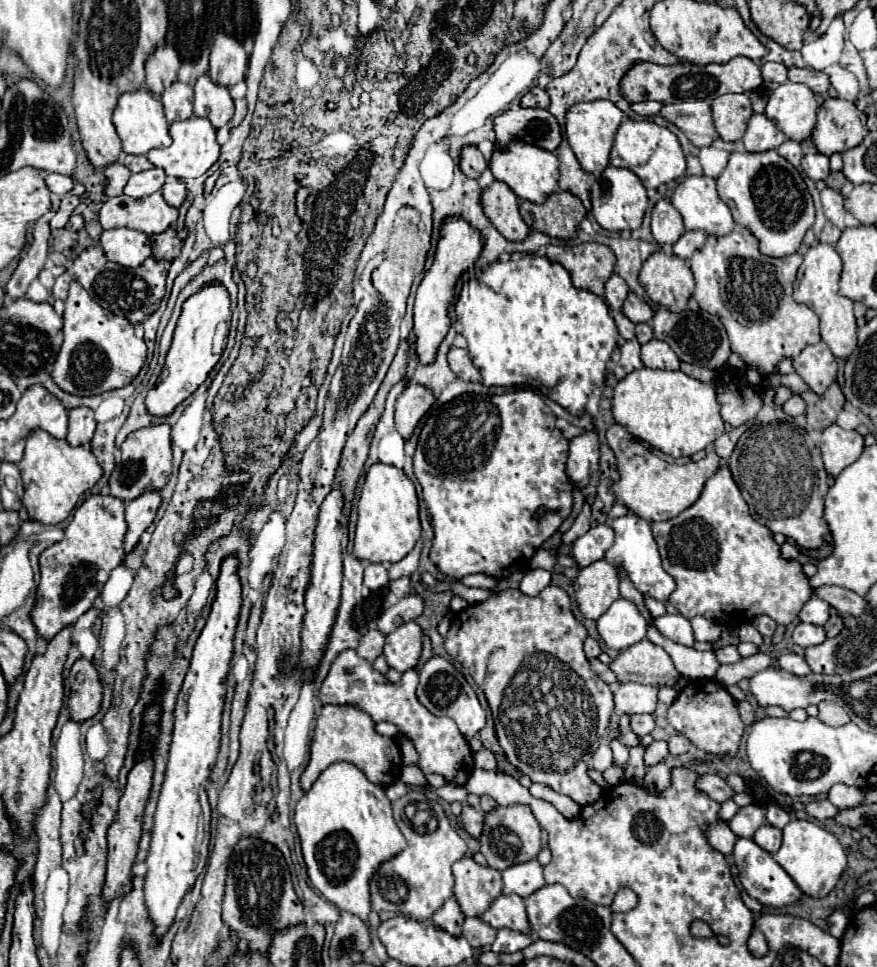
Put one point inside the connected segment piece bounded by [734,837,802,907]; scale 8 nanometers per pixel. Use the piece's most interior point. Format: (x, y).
(763, 879)

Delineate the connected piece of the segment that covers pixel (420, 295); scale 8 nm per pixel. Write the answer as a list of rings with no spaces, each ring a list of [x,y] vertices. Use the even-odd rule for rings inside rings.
[[[452,217],[452,219],[444,221],[442,237],[440,237],[438,249],[436,249],[436,259],[434,259],[430,271],[424,275],[422,283],[418,285],[416,301],[414,301],[414,335],[416,335],[416,355],[418,355],[420,365],[432,365],[436,361],[438,347],[450,329],[448,307],[452,301],[456,281],[466,269],[470,269],[474,265],[480,251],[482,251],[482,237],[464,219]]]

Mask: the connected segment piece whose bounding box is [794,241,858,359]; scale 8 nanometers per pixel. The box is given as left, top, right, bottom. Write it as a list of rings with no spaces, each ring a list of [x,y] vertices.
[[[816,241],[804,255],[804,263],[798,271],[798,279],[794,285],[794,299],[798,303],[808,305],[820,317],[820,333],[822,341],[830,347],[834,357],[846,359],[856,349],[856,319],[852,313],[852,301],[838,293],[838,279],[842,273],[842,259],[836,253],[834,245]]]

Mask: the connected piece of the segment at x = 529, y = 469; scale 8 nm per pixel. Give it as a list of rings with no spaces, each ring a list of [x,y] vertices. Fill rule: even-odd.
[[[516,389],[504,395],[474,395],[474,393],[466,393],[460,395],[456,399],[452,399],[450,403],[434,409],[428,417],[428,421],[422,425],[420,437],[418,437],[418,447],[414,453],[414,475],[422,485],[422,493],[424,493],[424,501],[428,505],[430,511],[430,519],[434,525],[434,545],[430,551],[430,559],[432,563],[450,577],[462,579],[464,575],[470,573],[484,573],[496,579],[504,579],[510,577],[516,571],[526,571],[530,567],[530,559],[536,553],[536,549],[558,531],[558,527],[562,525],[562,521],[570,515],[572,511],[572,481],[566,475],[566,457],[568,457],[568,439],[562,435],[562,431],[554,425],[556,415],[548,409],[548,405],[544,403],[544,399],[532,391],[532,389]],[[544,509],[544,513],[540,515],[538,511]]]

